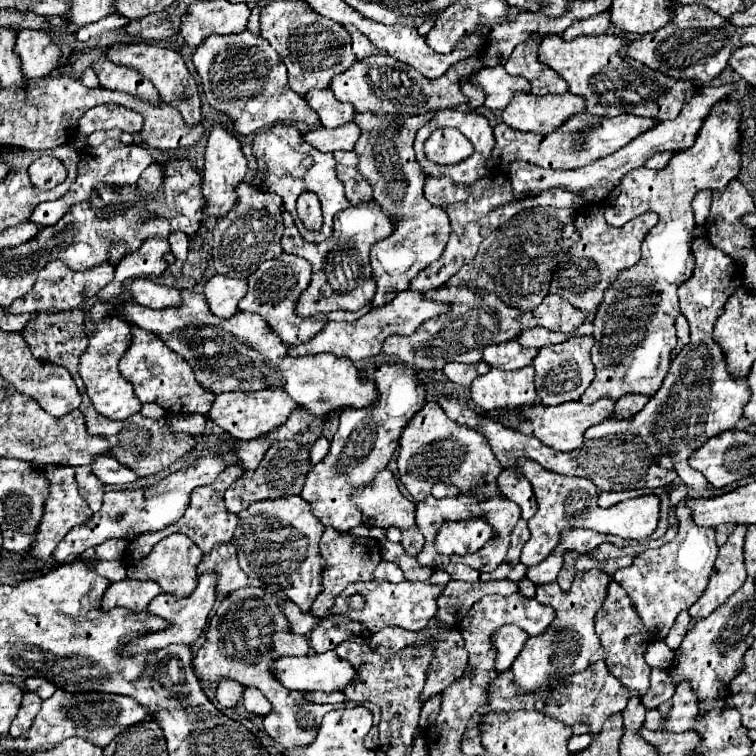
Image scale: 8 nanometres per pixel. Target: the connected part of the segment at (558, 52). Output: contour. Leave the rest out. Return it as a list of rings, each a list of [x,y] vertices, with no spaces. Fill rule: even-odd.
[[[550,36],[542,40],[540,60],[556,70],[570,86],[572,94],[578,94],[586,100],[586,112],[594,116],[618,116],[618,114],[636,114],[652,116],[656,120],[672,120],[680,114],[682,106],[696,94],[698,86],[692,80],[672,80],[638,60],[628,60],[620,56],[620,48],[628,46],[626,36],[580,36],[572,42],[564,42],[560,36]]]

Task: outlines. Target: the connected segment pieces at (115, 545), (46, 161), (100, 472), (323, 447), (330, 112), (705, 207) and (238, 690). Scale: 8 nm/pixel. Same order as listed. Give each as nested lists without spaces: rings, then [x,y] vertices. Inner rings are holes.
[[[108,540],[94,548],[96,560],[120,560],[126,552],[126,546],[128,546],[126,540]]]
[[[42,156],[40,160],[36,160],[28,168],[28,174],[30,174],[30,180],[34,182],[34,186],[42,188],[42,190],[50,190],[56,184],[66,180],[66,168],[54,156]]]
[[[100,456],[100,460],[92,460],[92,472],[104,482],[104,484],[116,484],[116,486],[126,486],[128,482],[138,480],[140,476],[122,466],[118,460],[112,456]]]
[[[320,434],[320,436],[316,438],[316,442],[312,444],[312,448],[310,448],[310,462],[312,462],[312,464],[320,462],[320,460],[326,456],[328,448],[330,448],[330,442]]]
[[[312,90],[306,96],[306,102],[318,112],[324,128],[340,128],[344,124],[350,124],[356,114],[352,104],[336,100],[336,96],[332,96],[332,90]]]
[[[702,190],[694,196],[694,216],[696,216],[698,226],[704,226],[706,218],[708,218],[710,202],[712,202],[712,192],[708,192],[708,190]]]
[[[218,680],[216,698],[222,706],[226,706],[226,708],[238,706],[242,700],[242,692],[244,692],[244,686],[236,684],[236,680]]]

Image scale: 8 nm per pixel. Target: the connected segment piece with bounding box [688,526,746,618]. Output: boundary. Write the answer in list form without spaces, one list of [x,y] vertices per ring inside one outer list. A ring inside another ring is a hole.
[[[736,526],[736,530],[728,536],[728,542],[720,546],[710,576],[710,584],[700,596],[700,600],[696,600],[696,604],[692,604],[692,608],[688,610],[692,618],[706,618],[744,584],[746,580],[746,568],[742,556],[744,534],[746,526]]]

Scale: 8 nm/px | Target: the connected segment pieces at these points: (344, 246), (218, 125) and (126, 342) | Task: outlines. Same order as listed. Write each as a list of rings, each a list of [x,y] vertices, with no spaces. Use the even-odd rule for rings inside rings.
[[[374,202],[348,206],[334,220],[334,234],[320,244],[312,244],[300,236],[292,216],[284,212],[282,250],[288,254],[302,256],[312,264],[312,280],[296,304],[296,316],[308,318],[308,316],[316,316],[320,312],[326,314],[332,310],[356,312],[364,304],[368,304],[376,292],[376,282],[372,280],[368,254],[370,254],[372,244],[390,236],[392,228],[394,228],[392,220]]]
[[[212,122],[210,128],[206,130],[208,142],[206,142],[206,156],[204,156],[204,182],[202,182],[202,192],[206,198],[206,214],[208,216],[222,216],[232,206],[236,204],[236,194],[234,186],[238,186],[248,170],[248,162],[242,152],[240,140],[222,124],[222,122]]]
[[[110,314],[96,326],[96,332],[88,338],[88,348],[80,358],[80,376],[86,384],[86,392],[94,408],[110,420],[124,420],[140,412],[140,406],[142,406],[134,394],[132,384],[118,370],[118,360],[124,356],[126,348],[130,348],[130,342],[132,342],[130,324]]]

